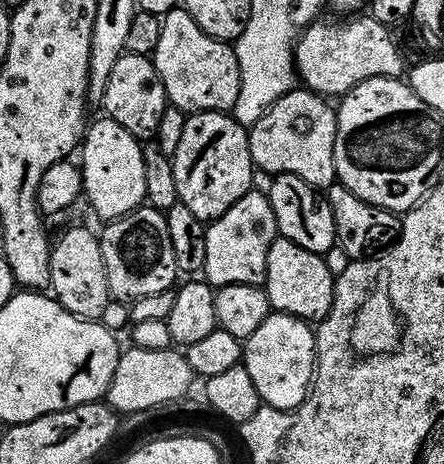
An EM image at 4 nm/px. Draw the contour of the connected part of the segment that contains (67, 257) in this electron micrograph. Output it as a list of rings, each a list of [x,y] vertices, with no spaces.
[[[72,226],[60,239],[51,243],[50,256],[50,290],[56,301],[61,302],[71,314],[80,318],[98,320],[102,316],[106,304],[110,300],[108,281],[106,280],[106,264],[102,260],[102,248],[97,231],[87,230],[84,226]]]

